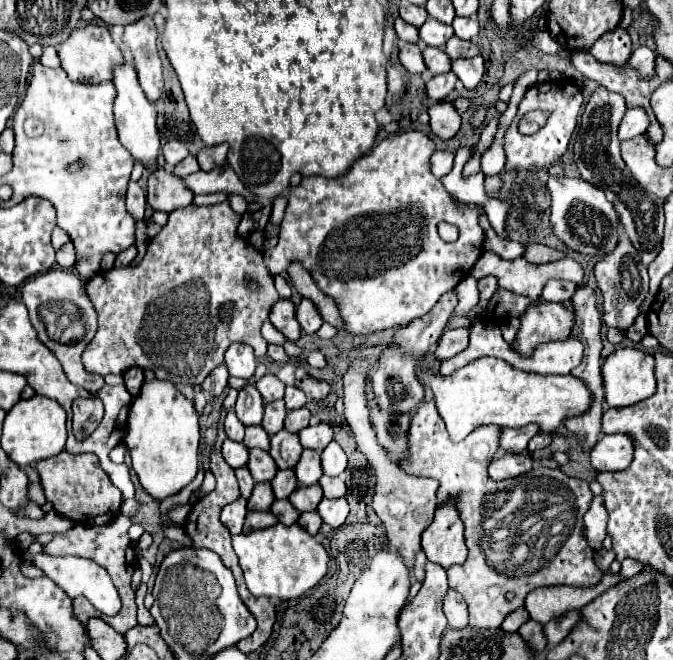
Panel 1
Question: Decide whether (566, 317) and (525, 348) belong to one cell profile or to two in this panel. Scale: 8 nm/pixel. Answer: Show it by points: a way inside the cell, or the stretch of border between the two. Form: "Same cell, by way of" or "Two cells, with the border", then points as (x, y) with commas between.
Same cell, by way of (559, 329)

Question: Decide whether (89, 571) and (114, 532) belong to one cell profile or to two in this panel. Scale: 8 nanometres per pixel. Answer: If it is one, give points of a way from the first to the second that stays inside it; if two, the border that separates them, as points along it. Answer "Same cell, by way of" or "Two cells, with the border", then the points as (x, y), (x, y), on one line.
Two cells, with the border (53, 556), (70, 555), (93, 560), (96, 564), (106, 569), (110, 578), (114, 581), (120, 597)

